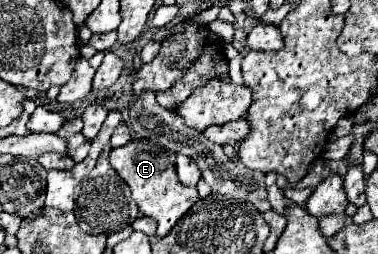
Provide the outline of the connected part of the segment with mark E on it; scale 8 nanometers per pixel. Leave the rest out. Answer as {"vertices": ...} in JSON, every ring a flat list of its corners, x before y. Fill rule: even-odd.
{"vertices":[[132,140,110,152,110,164,120,174,120,178,130,186,138,210,144,216,150,216,158,222,156,236,166,236,170,228,198,202,196,188,188,188,180,184,176,176,176,166,168,150,152,148,152,144,142,140]]}

